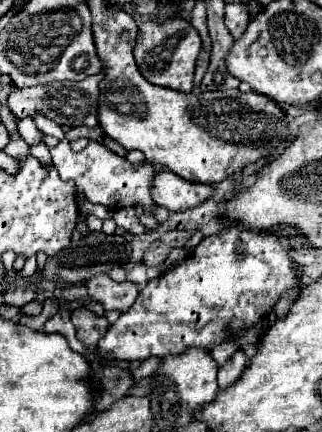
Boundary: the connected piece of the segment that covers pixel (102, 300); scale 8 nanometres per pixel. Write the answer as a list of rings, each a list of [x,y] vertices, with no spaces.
[[[108,275],[86,281],[86,289],[88,289],[90,299],[100,303],[106,311],[116,309],[116,311],[124,313],[126,309],[130,309],[130,305],[138,297],[138,287],[132,281],[116,283]]]

